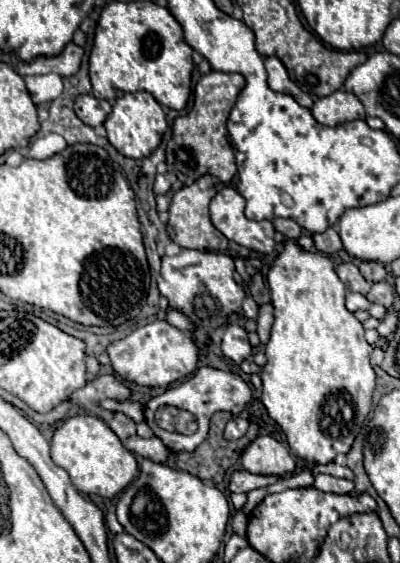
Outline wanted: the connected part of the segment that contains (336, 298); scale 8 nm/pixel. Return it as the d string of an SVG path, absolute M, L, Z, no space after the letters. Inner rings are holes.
M286 241L284 251L270 267L268 287L272 291L274 325L264 349L268 361L260 375L264 383L262 403L286 433L290 451L296 457L308 465L328 465L338 454L349 452L372 407L376 386L376 374L368 361L372 345L364 339L362 323L344 305L346 287L338 279L328 255L302 251L296 243ZM340 391L352 397L354 425L348 425L348 431L340 431L338 417L328 423L330 413L324 413L326 399Z

